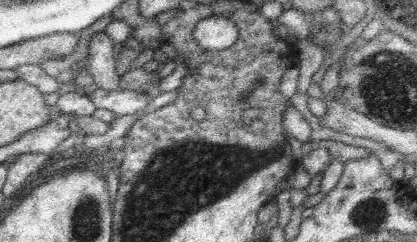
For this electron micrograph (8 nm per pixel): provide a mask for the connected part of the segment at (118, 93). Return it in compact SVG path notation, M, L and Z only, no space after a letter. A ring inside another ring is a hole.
M98 86L90 89L89 98L98 109L109 109L118 117L132 115L148 105L148 94L132 90L105 90Z

